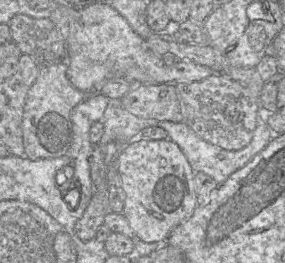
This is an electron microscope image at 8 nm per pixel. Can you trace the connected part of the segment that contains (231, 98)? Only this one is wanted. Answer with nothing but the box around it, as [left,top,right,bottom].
[176,74,260,151]

